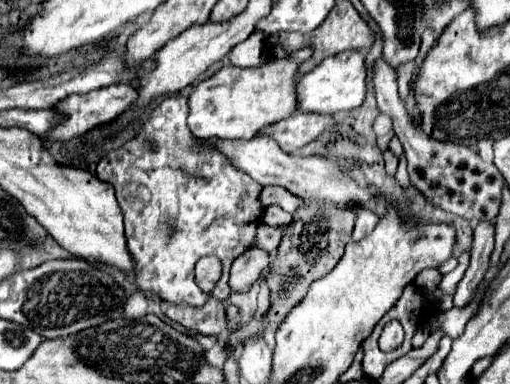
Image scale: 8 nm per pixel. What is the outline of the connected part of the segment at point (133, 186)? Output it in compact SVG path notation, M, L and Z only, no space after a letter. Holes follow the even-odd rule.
M168 97L152 111L150 119L144 123L140 133L126 141L120 149L110 151L96 167L96 173L102 181L108 181L116 189L120 209L124 213L128 249L136 263L136 285L150 289L168 303L190 303L200 307L208 297L224 301L230 295L230 267L236 257L256 245L256 229L262 223L264 207L260 203L262 185L252 181L244 171L236 169L220 151L206 145L194 149L192 143L198 143L192 131L186 125L188 99L186 97ZM204 255L218 255L222 261L222 277L216 283L212 293L204 293L194 281L194 265Z

